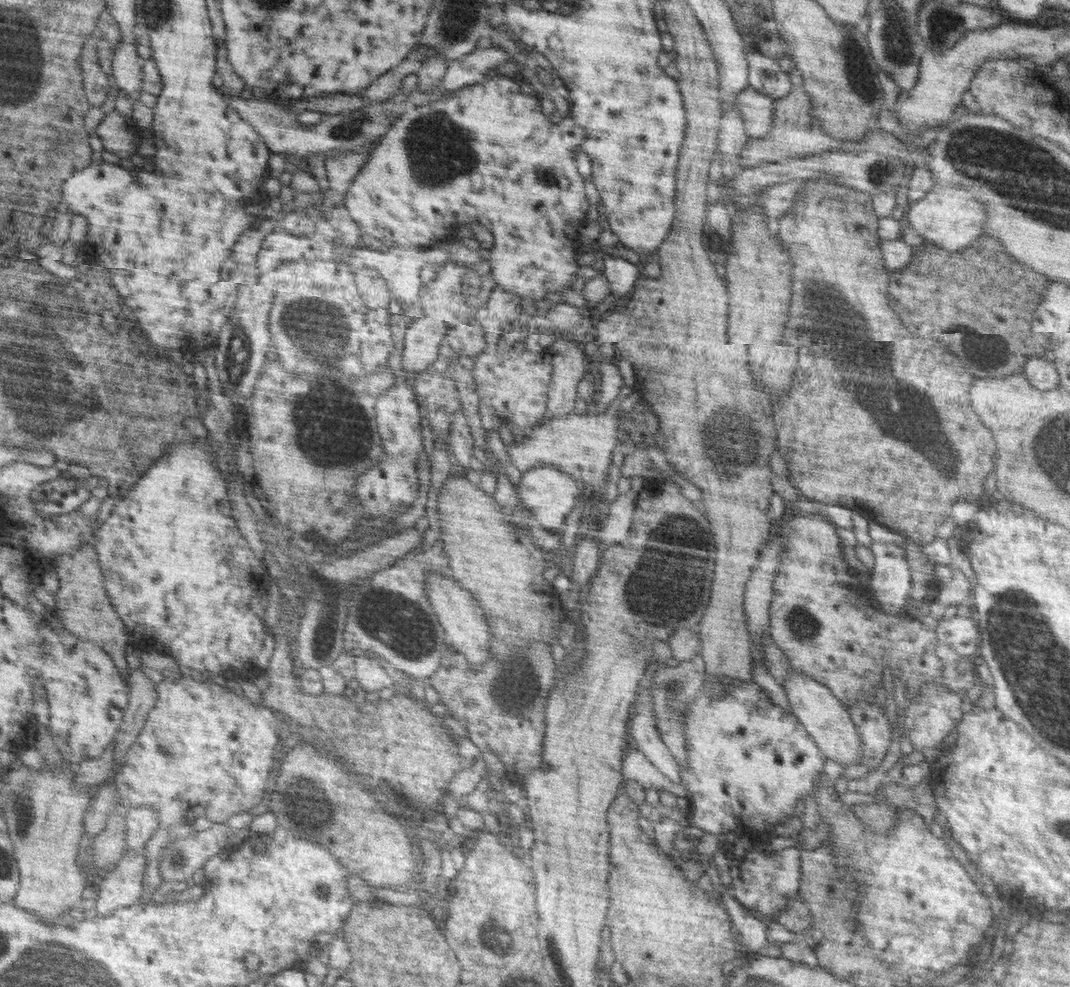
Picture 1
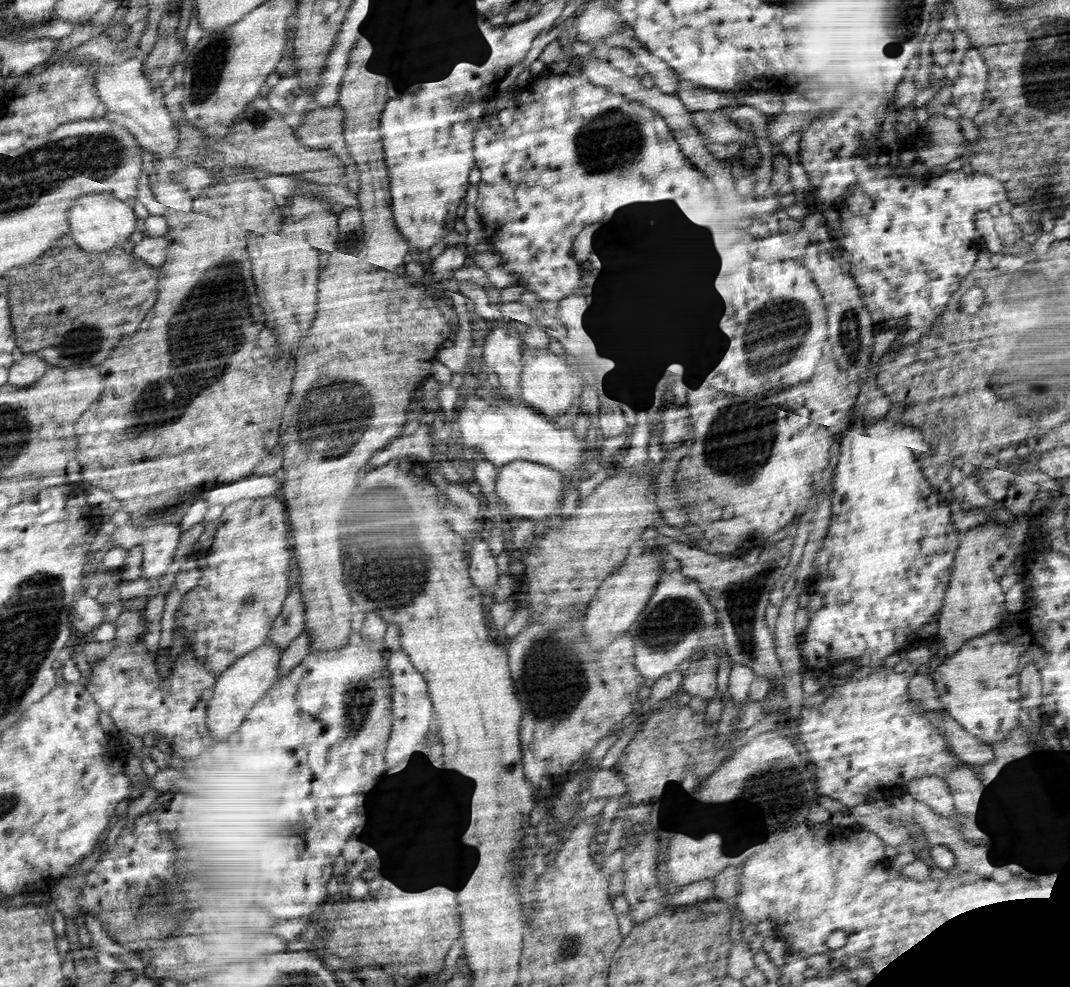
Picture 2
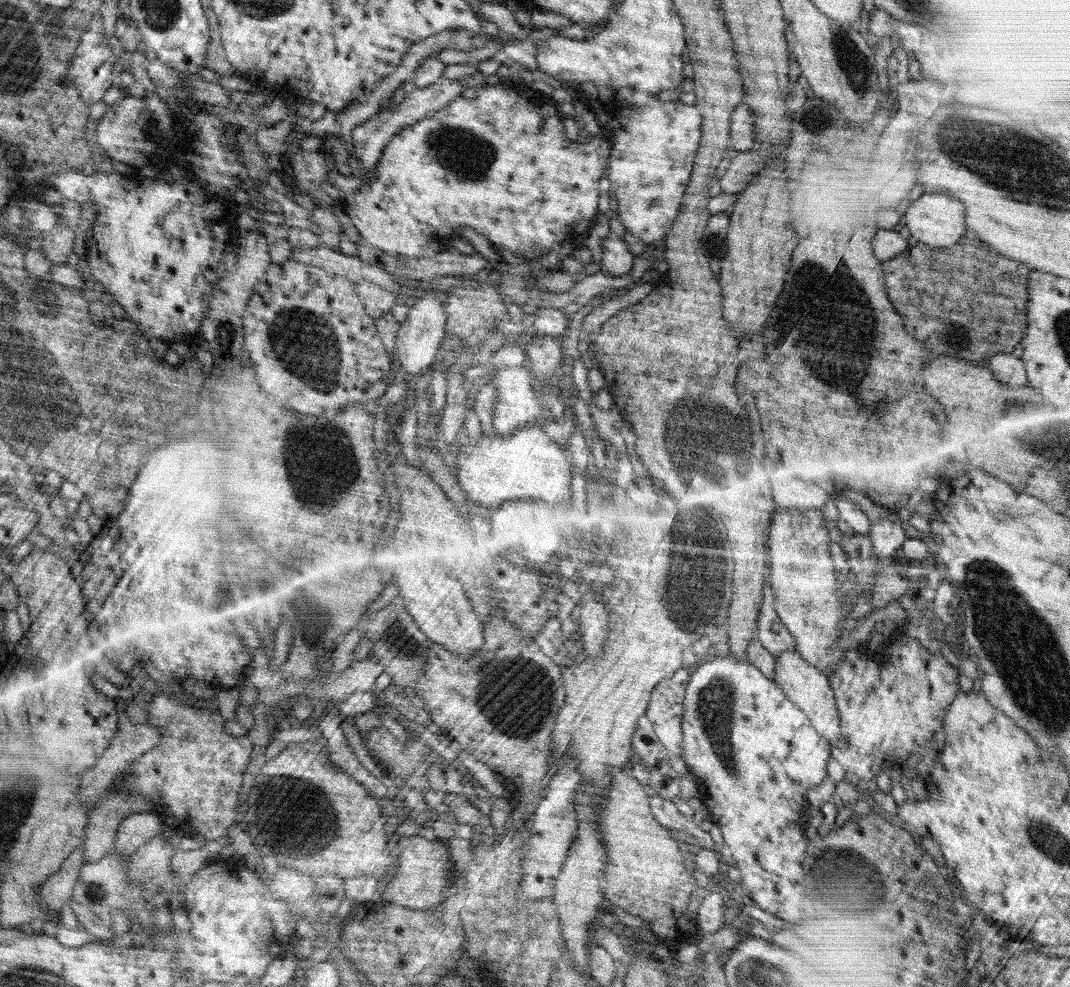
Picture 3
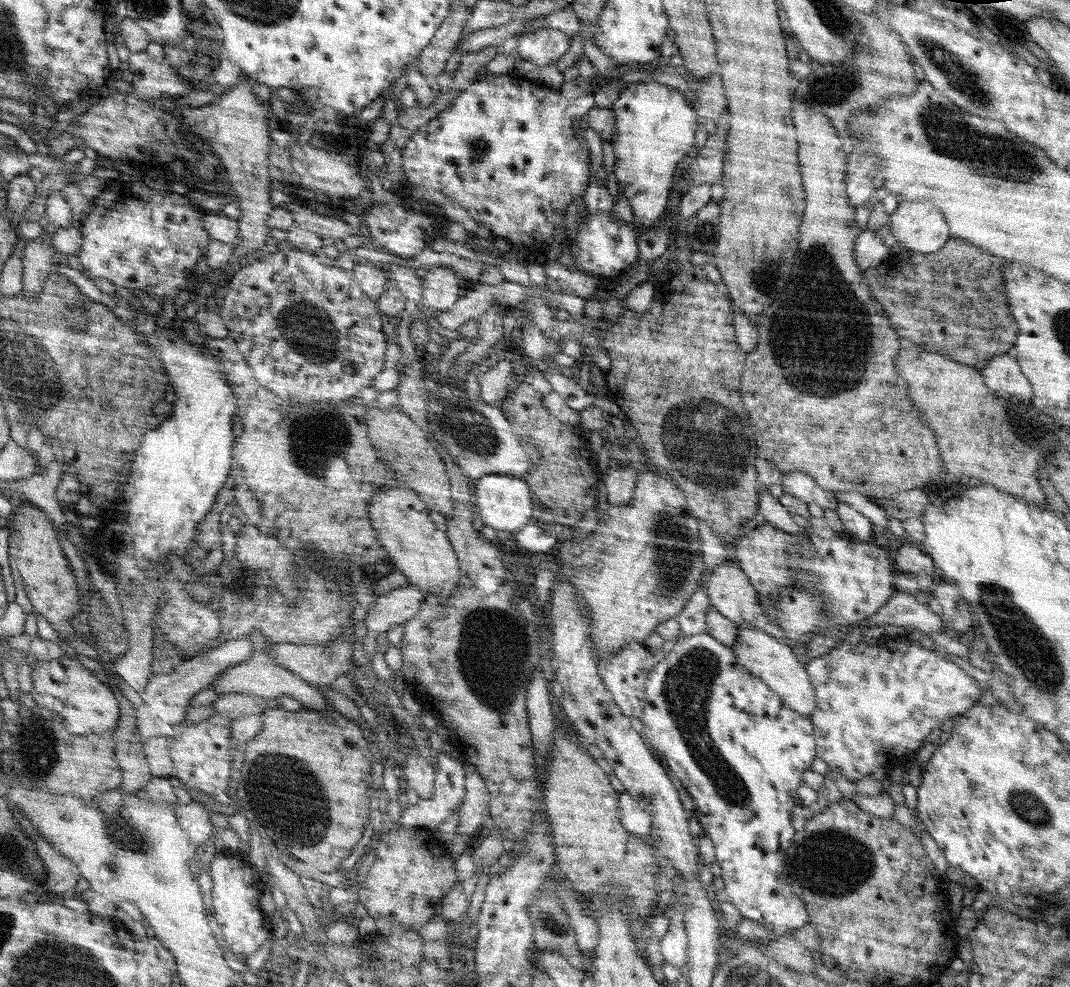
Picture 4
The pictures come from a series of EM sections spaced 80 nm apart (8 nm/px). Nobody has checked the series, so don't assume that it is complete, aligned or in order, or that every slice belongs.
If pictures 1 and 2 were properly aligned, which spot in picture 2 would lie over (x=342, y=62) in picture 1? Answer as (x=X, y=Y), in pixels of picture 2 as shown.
(x=712, y=54)

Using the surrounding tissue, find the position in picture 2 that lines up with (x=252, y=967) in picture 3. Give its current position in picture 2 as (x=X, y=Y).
(x=817, y=937)

